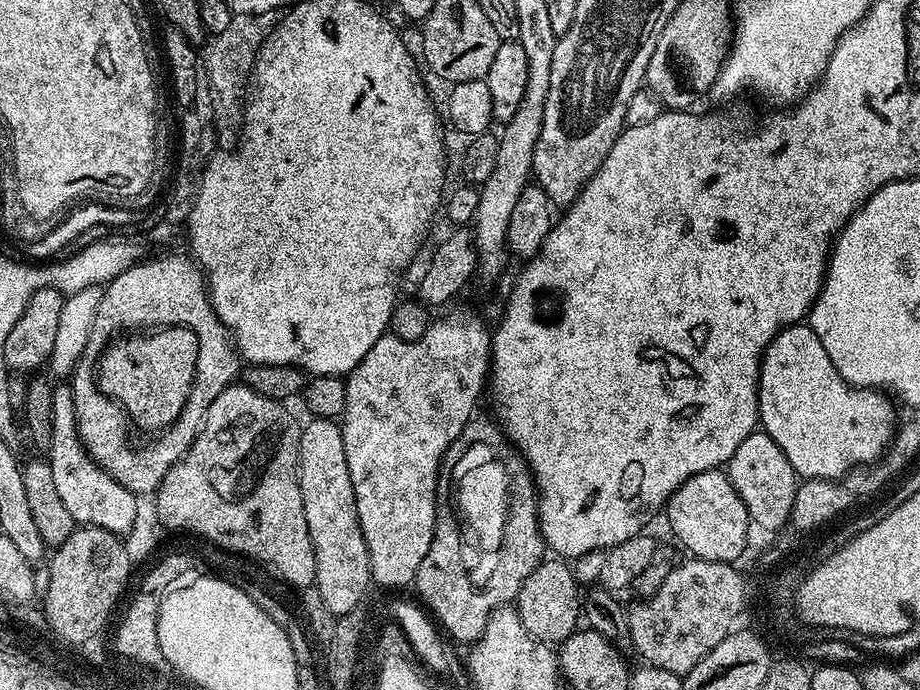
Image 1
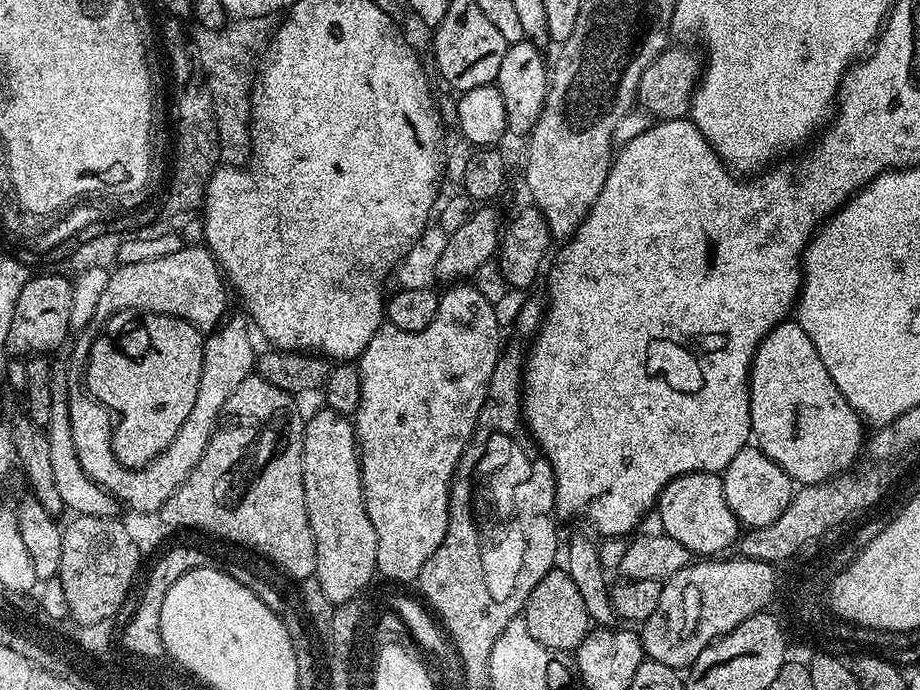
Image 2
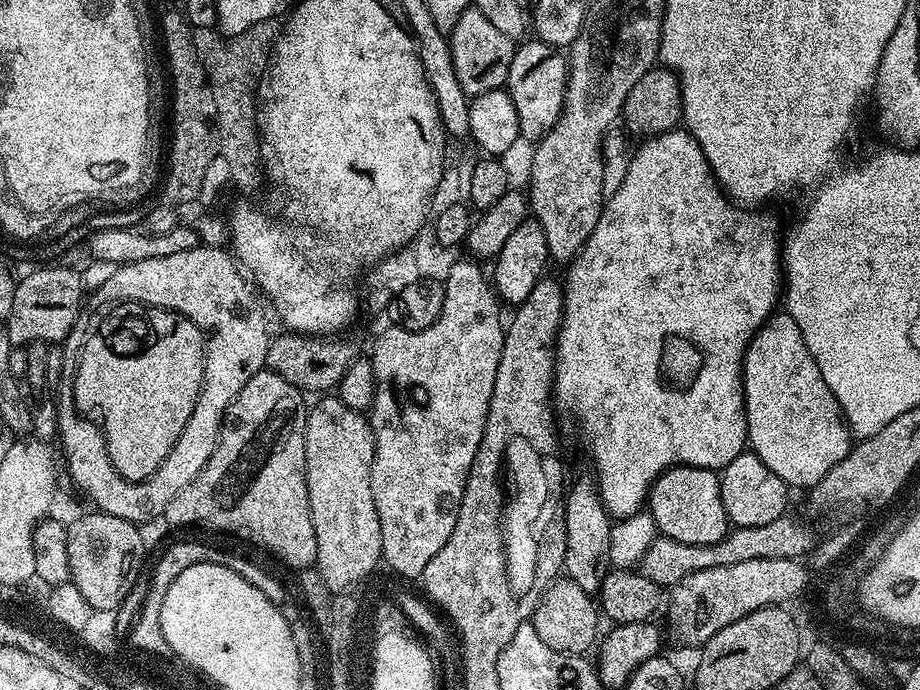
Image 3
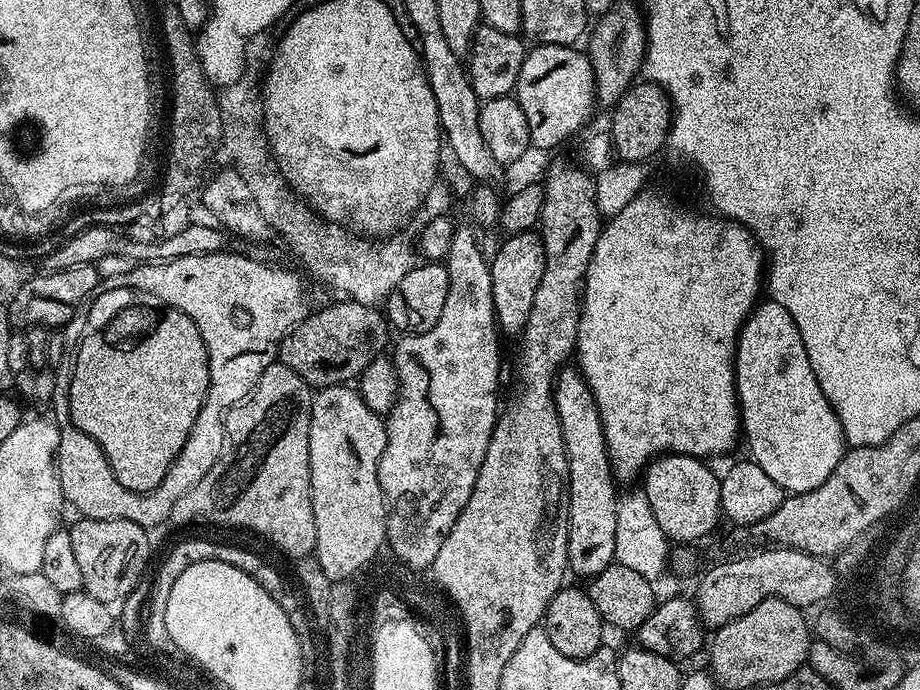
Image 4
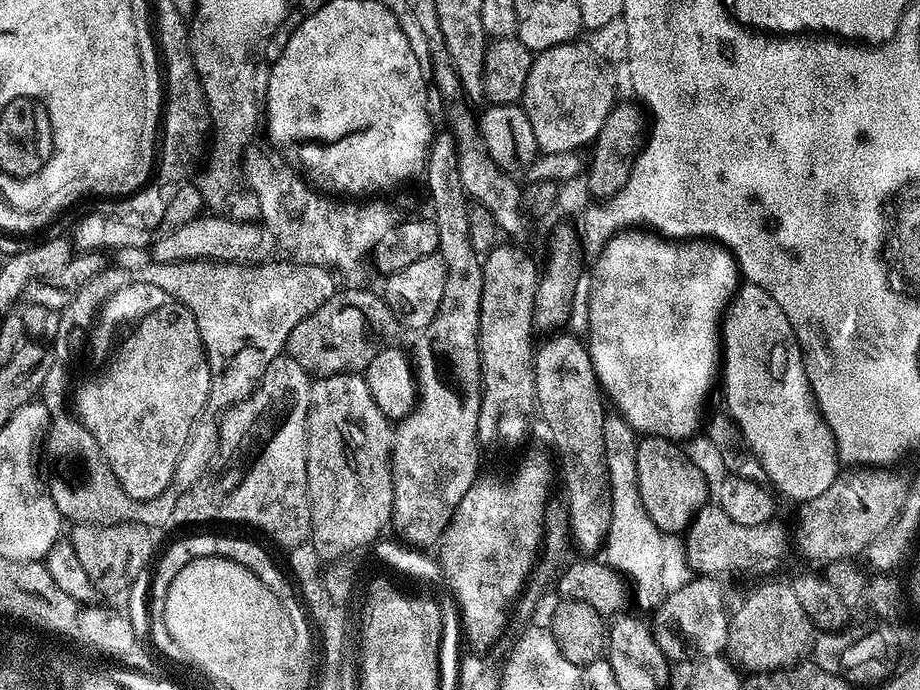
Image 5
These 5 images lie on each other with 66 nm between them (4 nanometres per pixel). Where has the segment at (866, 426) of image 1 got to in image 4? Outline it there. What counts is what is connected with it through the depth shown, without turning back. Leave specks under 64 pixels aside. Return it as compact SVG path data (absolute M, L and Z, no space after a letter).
M770 298L757 303L740 327L734 367L742 432L746 440L748 436L748 448L753 452L754 463L762 466L762 470L766 470L766 474L770 474L770 478L774 478L785 493L809 492L822 486L822 482L830 478L834 466L838 466L844 457L846 441L838 414L818 386L802 334L798 334L798 326L794 326L794 318L790 318L786 306L778 306L778 302Z

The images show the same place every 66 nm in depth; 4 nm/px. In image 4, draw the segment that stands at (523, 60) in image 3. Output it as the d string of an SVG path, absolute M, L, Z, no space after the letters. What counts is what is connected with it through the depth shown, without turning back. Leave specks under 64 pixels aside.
M536 44L525 51L514 98L526 114L533 149L558 147L592 116L592 104L597 103L596 79L592 63L578 49L566 44Z

